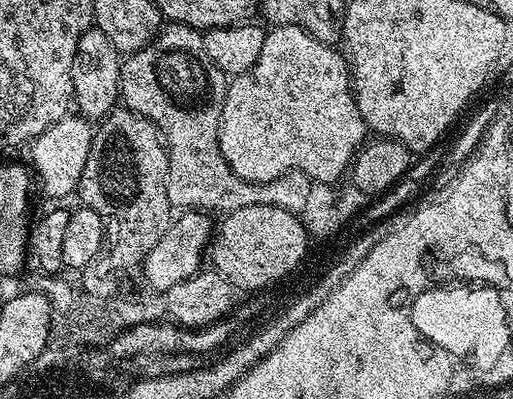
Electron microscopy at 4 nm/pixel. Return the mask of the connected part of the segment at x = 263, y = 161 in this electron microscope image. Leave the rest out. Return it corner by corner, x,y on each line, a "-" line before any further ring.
273,26
265,33
263,50
259,53
255,66
243,74
232,77
228,81
225,90
225,101
223,102
223,114
221,115
221,133
219,134
219,144
223,150
223,161
229,164
235,174
246,180
248,184
262,184
277,180
284,172
305,172
314,182
321,186
333,186
341,175
346,175
347,169
352,165
359,149
366,143
367,129
365,120
359,112
357,99
353,97
353,81
351,79
351,64
344,55
337,53
338,49
331,44
324,44
311,35
307,30
296,28
295,26

